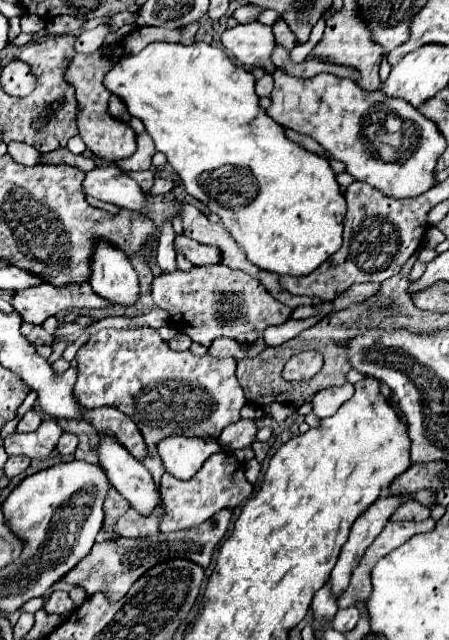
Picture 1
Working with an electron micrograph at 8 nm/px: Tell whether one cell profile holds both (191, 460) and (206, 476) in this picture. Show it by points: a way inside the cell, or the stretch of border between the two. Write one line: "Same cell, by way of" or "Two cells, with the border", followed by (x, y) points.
Two cells, with the border (164, 472), (170, 473), (181, 481), (188, 481), (197, 474), (203, 463), (213, 453), (218, 453), (222, 450)

